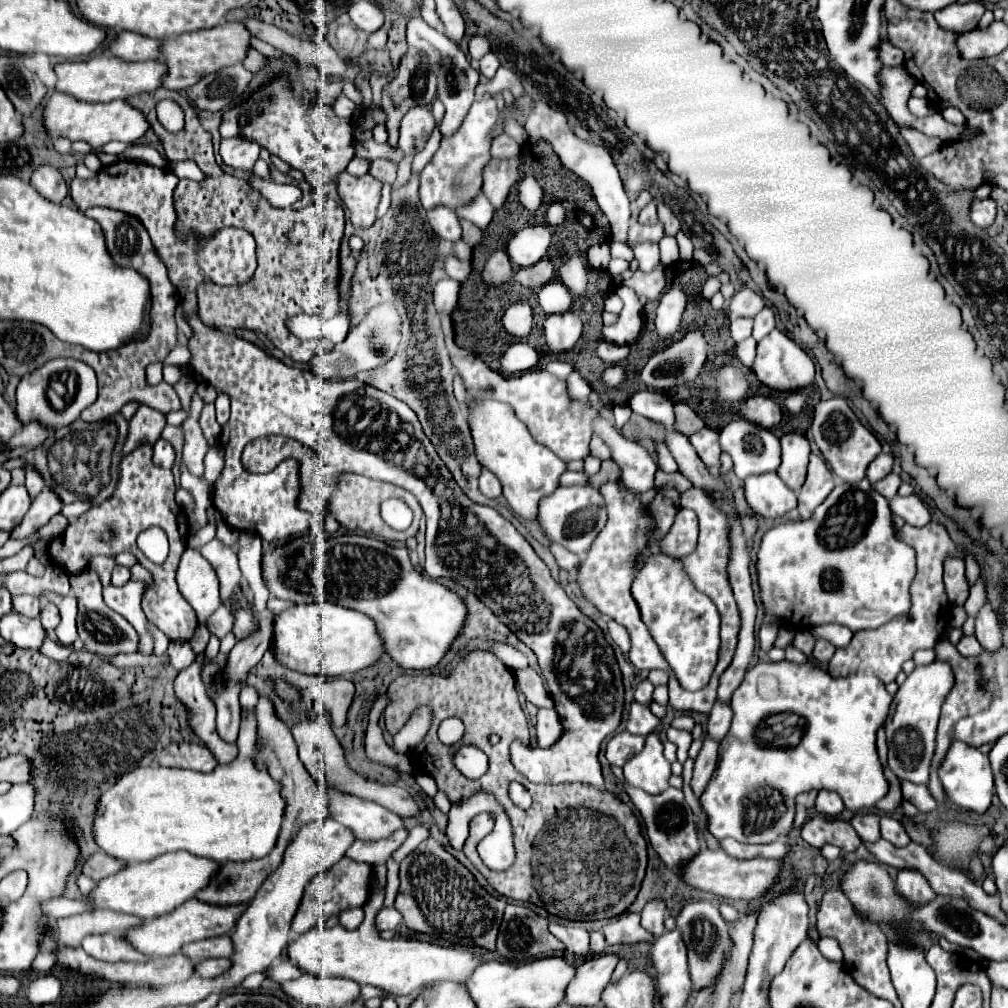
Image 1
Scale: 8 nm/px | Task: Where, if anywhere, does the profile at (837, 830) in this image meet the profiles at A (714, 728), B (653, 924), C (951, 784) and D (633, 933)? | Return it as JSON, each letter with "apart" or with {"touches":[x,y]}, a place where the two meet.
{"A":"apart","B":"apart","C":"apart","D":"apart"}

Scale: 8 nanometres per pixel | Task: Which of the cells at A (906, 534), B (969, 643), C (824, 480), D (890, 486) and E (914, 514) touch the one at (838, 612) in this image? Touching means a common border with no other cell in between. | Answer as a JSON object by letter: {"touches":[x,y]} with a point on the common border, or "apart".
{"A":{"touches":[909,585]},"B":"apart","C":{"touches":[820,503]},"D":{"touches":[879,494]},"E":{"touches":[889,508]}}

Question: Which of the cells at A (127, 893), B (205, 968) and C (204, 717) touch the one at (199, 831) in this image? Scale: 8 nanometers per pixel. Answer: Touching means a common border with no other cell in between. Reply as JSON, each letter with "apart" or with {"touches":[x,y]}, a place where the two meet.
{"A":{"touches":[176,851]},"B":"apart","C":{"touches":[233,758]}}

